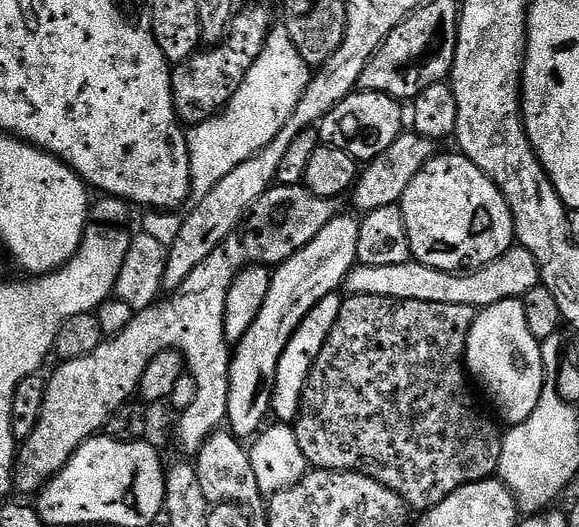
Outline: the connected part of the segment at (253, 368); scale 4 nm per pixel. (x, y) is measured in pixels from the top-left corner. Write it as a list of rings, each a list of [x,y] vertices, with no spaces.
[[[355,217],[331,218],[326,228],[322,228],[322,232],[310,240],[310,244],[275,267],[270,292],[266,292],[258,320],[250,324],[246,336],[235,343],[230,354],[226,422],[237,438],[251,439],[265,425],[264,417],[269,417],[272,409],[272,389],[278,372],[278,360],[282,360],[282,352],[286,352],[286,344],[290,344],[290,336],[294,336],[298,324],[302,324],[310,308],[314,308],[318,300],[337,293],[343,287],[344,277],[357,265],[359,231],[360,224]]]

